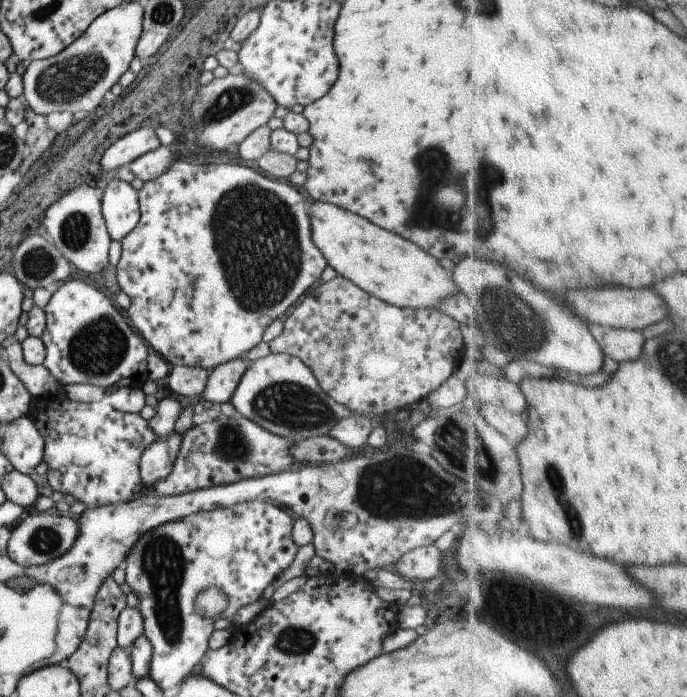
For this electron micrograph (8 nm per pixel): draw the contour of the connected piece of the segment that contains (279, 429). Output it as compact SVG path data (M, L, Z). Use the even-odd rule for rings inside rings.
M272 352L264 358L252 361L229 401L234 405L238 415L253 420L278 436L298 440L326 436L342 419L356 415L324 392L312 369L308 368L303 360L286 353Z

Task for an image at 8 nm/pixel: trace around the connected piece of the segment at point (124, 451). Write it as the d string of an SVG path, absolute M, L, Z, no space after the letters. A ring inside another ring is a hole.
M64 392L44 400L31 402L28 415L34 421L45 442L43 461L48 466L46 478L52 490L63 496L70 494L88 509L115 505L134 500L143 488L139 462L144 449L157 441L151 424L140 413L129 413L122 408L113 408L109 401L79 403L70 401Z

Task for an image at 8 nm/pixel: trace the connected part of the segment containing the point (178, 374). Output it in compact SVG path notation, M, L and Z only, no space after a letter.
M180 365L172 367L168 375L171 392L181 397L201 396L207 385L210 372L200 367Z

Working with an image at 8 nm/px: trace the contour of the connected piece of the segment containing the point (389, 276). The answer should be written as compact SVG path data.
M315 201L309 206L309 219L311 220L312 242L319 248L328 265L336 270L338 275L350 279L358 288L365 290L369 295L377 296L388 304L415 309L435 308L446 297L453 295L455 282L451 277L451 270L446 271L438 263L438 259L428 254L412 241L399 234L384 230L381 226L354 214L345 208Z

